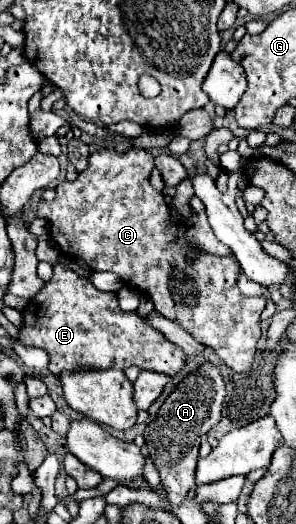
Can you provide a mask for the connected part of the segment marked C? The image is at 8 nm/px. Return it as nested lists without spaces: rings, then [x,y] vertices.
[[[96,150],[94,154],[90,154],[88,158],[88,168],[84,172],[80,172],[80,176],[74,180],[74,182],[62,182],[58,188],[56,188],[56,200],[54,202],[40,202],[40,208],[38,208],[38,216],[44,216],[48,222],[50,222],[50,236],[52,240],[58,244],[62,256],[76,256],[76,258],[82,258],[94,272],[114,272],[118,274],[124,284],[128,286],[134,286],[138,288],[140,292],[146,292],[148,296],[152,296],[152,302],[154,302],[154,308],[166,316],[168,320],[176,320],[186,332],[190,332],[196,340],[200,340],[200,344],[204,346],[210,346],[218,356],[220,360],[224,360],[224,364],[228,368],[232,368],[234,372],[248,372],[254,364],[254,354],[256,354],[256,342],[260,338],[260,312],[264,310],[266,306],[266,296],[244,296],[240,290],[238,290],[238,276],[242,274],[242,268],[238,264],[238,260],[234,256],[212,256],[212,254],[200,254],[198,260],[194,260],[194,264],[186,264],[184,256],[186,252],[190,250],[186,240],[184,240],[184,224],[168,224],[168,216],[170,216],[170,210],[168,210],[168,204],[164,204],[164,196],[152,188],[150,184],[150,170],[154,168],[154,158],[152,154],[148,154],[146,150],[128,150],[124,154],[116,152],[116,150]]]

